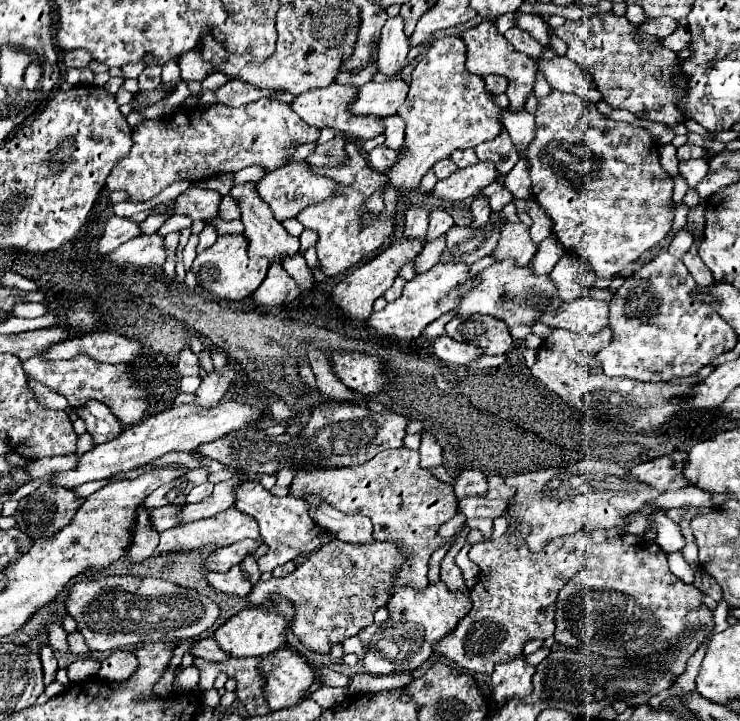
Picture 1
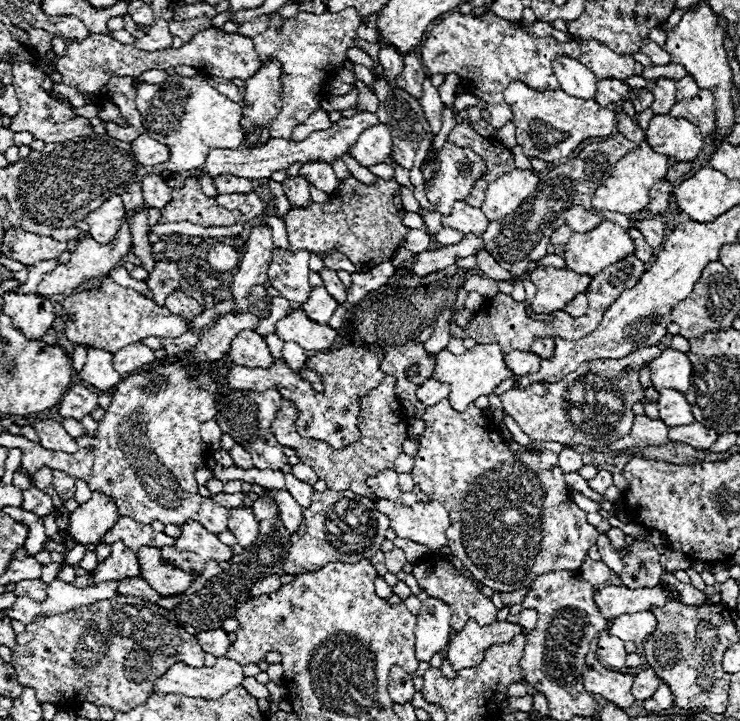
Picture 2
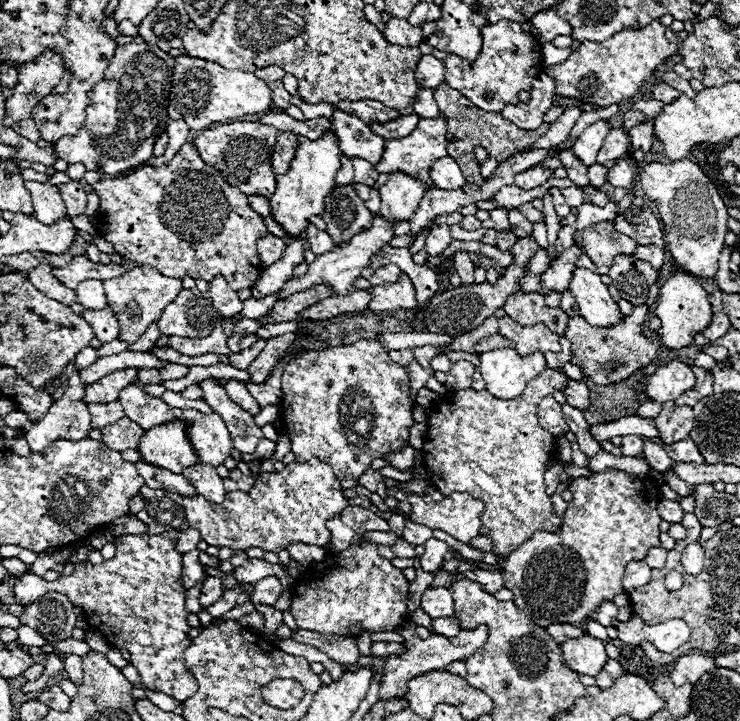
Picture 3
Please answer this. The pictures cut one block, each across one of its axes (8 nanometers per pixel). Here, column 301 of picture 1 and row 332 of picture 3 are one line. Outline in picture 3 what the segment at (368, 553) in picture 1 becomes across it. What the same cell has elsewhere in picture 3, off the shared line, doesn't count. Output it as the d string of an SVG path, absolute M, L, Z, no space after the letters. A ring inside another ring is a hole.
M640 304L634 308L630 316L626 316L624 322L612 326L612 328L594 328L590 326L582 316L570 318L568 328L564 336L572 342L572 364L578 364L584 372L584 376L590 376L596 384L612 384L628 378L634 374L638 368L648 366L656 354L658 346L644 338L642 334L642 324L648 314L648 304Z

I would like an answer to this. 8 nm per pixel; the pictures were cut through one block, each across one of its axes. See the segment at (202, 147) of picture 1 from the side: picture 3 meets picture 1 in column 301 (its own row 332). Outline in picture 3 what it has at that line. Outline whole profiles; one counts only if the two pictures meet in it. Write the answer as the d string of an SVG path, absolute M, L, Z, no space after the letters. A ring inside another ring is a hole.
M144 264L144 266L138 266L134 270L128 270L126 274L118 276L118 278L106 280L104 288L106 288L108 306L114 310L116 320L120 324L118 340L134 344L148 330L150 324L156 324L160 320L162 310L170 302L174 302L174 298L182 290L182 280L180 278L168 278L168 276L160 274L154 266Z

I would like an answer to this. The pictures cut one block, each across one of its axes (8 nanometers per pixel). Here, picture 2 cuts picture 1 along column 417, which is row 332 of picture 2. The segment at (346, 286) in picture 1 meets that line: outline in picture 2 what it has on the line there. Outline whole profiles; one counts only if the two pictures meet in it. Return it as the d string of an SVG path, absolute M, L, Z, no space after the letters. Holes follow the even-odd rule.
M254 330L238 332L238 336L232 340L228 354L236 366L246 368L268 368L274 362L264 336L256 334Z

